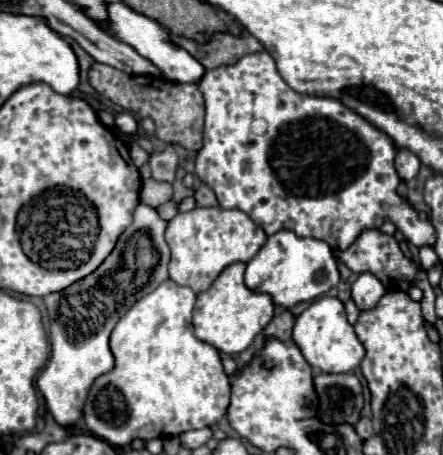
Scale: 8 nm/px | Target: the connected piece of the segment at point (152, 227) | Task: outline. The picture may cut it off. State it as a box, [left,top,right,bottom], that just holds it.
[124,203,168,237]

